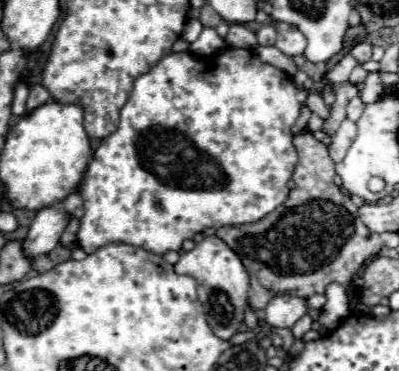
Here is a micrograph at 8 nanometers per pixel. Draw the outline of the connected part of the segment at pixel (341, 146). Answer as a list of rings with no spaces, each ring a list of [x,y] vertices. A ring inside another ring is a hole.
[[[343,120],[343,124],[339,126],[337,134],[333,136],[333,142],[331,142],[331,148],[329,148],[333,162],[341,162],[343,160],[343,154],[347,152],[347,148],[351,146],[351,142],[355,140],[355,134],[357,134],[355,122]]]

